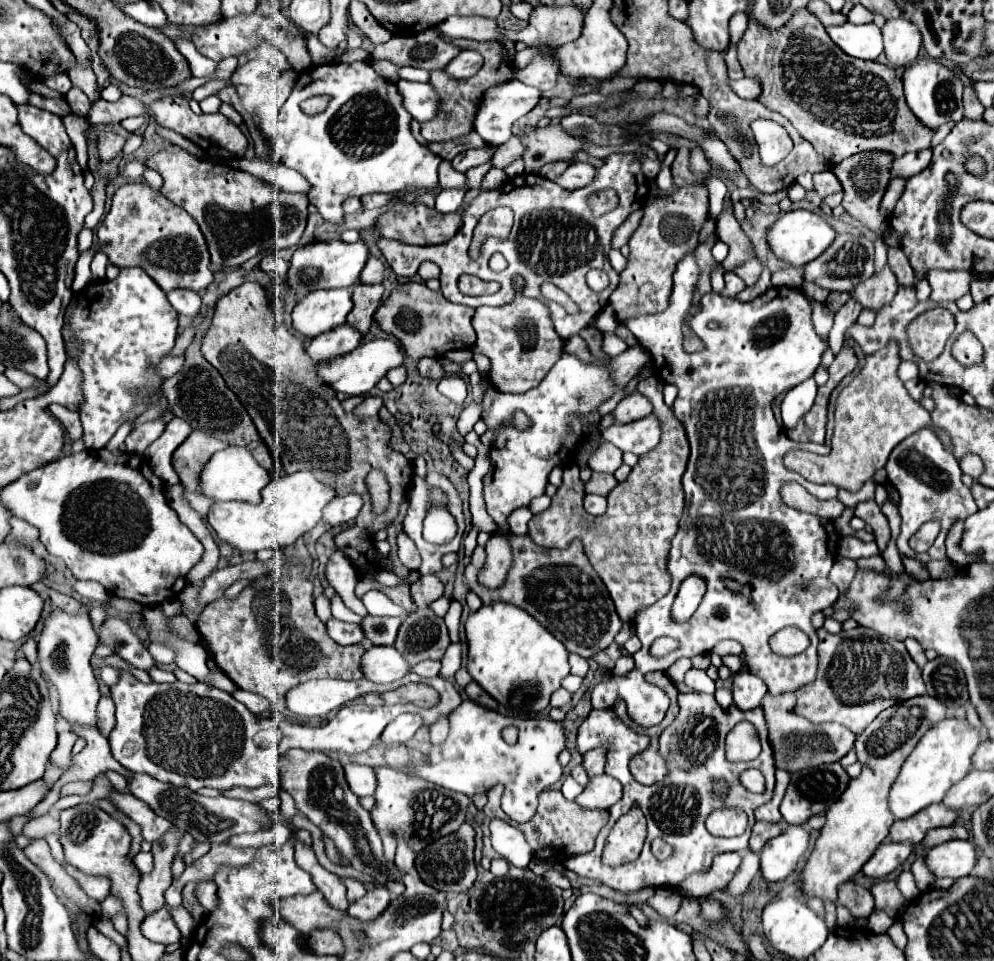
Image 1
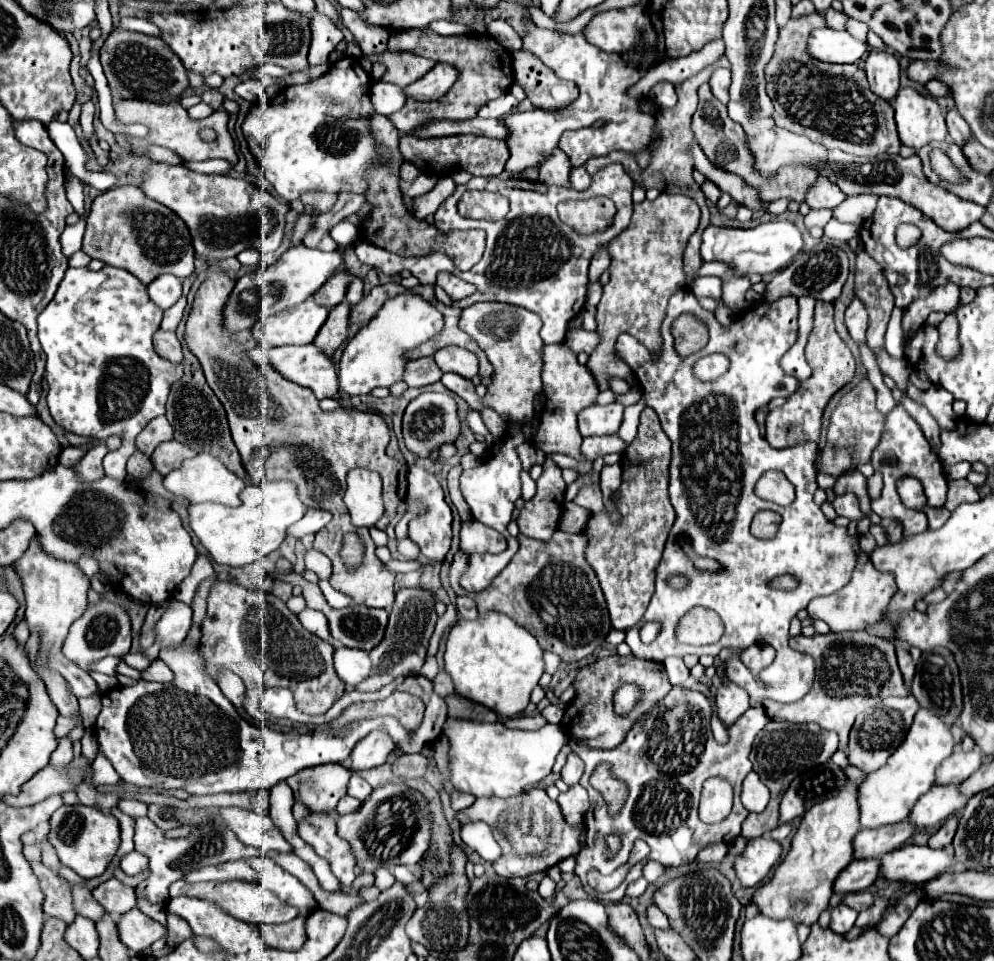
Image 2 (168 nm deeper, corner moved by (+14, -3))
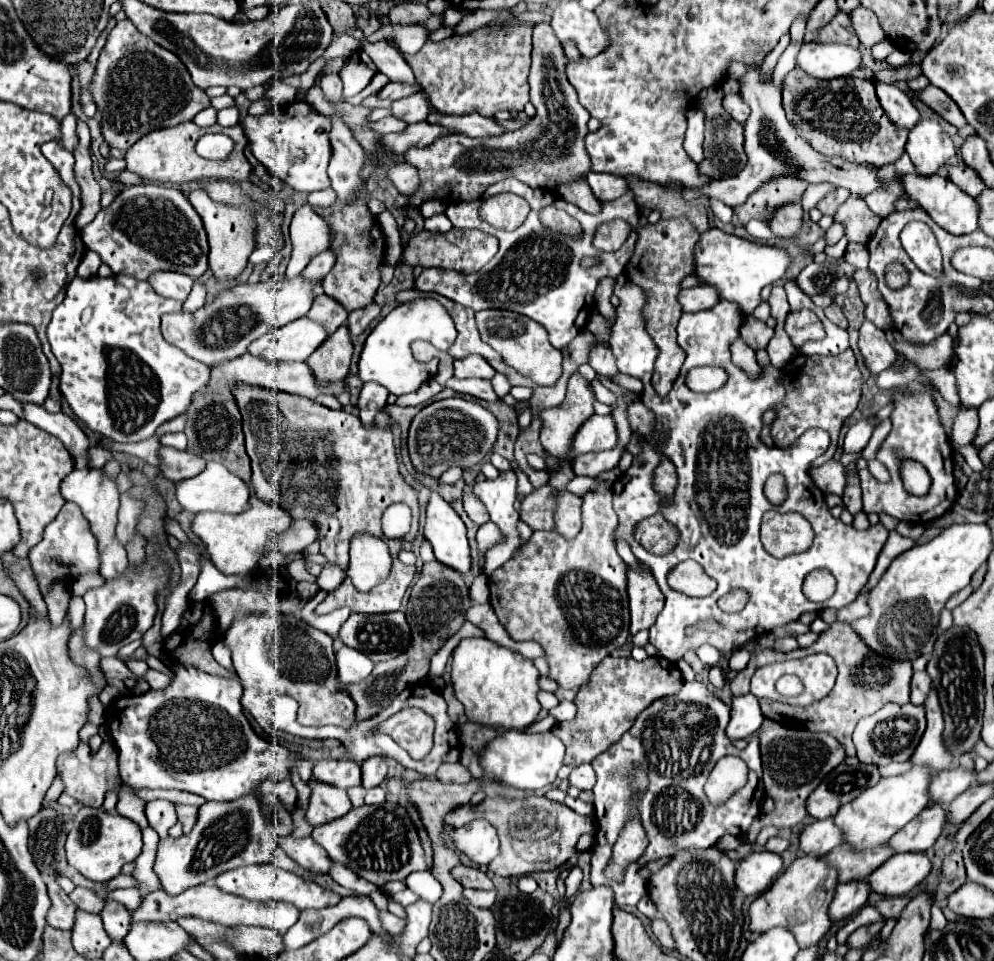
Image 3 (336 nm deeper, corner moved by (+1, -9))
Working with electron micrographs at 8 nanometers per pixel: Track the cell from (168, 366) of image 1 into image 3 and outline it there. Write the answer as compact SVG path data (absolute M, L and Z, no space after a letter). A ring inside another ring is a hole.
M296 275L296 277L282 277L280 281L260 281L256 285L244 283L236 285L228 291L216 295L214 303L204 305L196 313L170 313L162 317L162 335L170 345L180 347L192 359L212 365L218 361L228 361L240 357L248 351L248 345L274 331L290 321L304 317L314 301L314 287L316 281Z

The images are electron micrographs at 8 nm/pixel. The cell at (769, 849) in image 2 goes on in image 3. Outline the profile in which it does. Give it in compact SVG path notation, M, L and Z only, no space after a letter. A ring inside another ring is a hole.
M754 851L736 867L736 885L744 895L764 893L782 873L782 857L772 851Z

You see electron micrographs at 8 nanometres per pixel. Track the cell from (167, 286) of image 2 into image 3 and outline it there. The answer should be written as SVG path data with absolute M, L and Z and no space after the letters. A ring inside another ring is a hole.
M154 273L154 277L150 277L148 283L156 289L158 295L184 303L192 291L194 281L192 277L180 273Z

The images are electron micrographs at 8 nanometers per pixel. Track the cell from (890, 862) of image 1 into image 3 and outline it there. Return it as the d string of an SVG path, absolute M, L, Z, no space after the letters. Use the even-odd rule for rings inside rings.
M866 879L838 883L836 895L830 903L832 921L836 923L840 919L846 919L846 917L854 915L858 909L862 909L866 905L868 895L870 895L870 885L868 885Z

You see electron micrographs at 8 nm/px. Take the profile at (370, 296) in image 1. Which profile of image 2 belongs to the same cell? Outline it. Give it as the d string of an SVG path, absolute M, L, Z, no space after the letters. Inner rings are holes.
M347 301L339 303L329 311L329 319L325 321L325 327L317 333L317 339L313 341L315 347L321 347L325 355L333 357L337 347L347 339L347 327L349 327L349 311L351 305Z

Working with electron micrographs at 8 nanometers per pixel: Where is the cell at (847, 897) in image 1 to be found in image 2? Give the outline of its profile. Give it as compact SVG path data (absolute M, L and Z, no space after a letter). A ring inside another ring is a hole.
M861 891L861 893L849 893L845 895L843 903L853 907L855 911L863 911L863 909L869 909L875 901L875 893L873 891Z

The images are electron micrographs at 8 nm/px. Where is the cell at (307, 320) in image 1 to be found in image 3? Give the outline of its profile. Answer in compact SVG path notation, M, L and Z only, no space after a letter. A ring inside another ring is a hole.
M300 317L256 339L248 347L248 353L264 357L266 361L306 361L326 337L328 331L322 323Z

